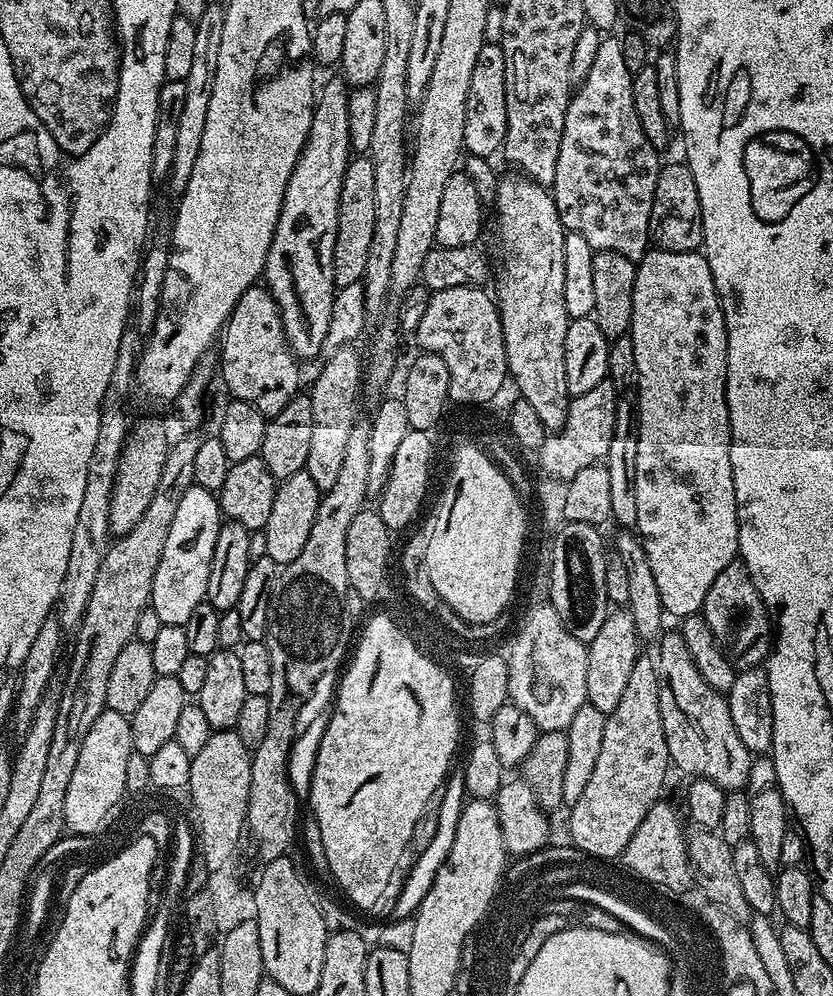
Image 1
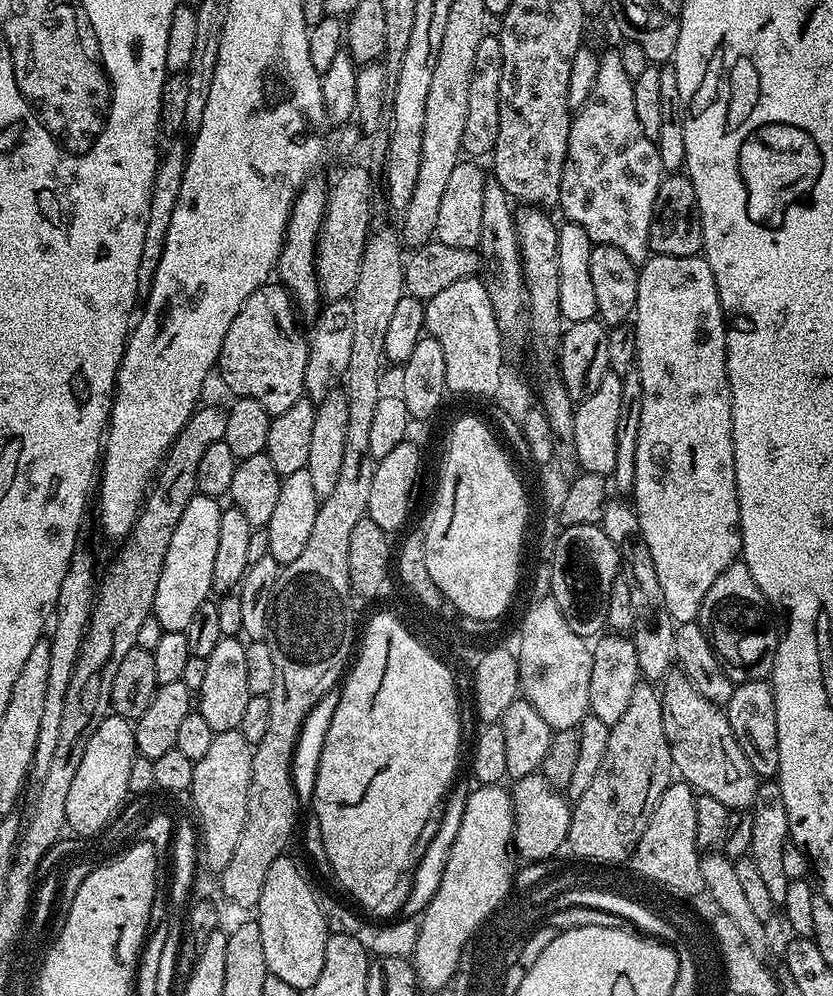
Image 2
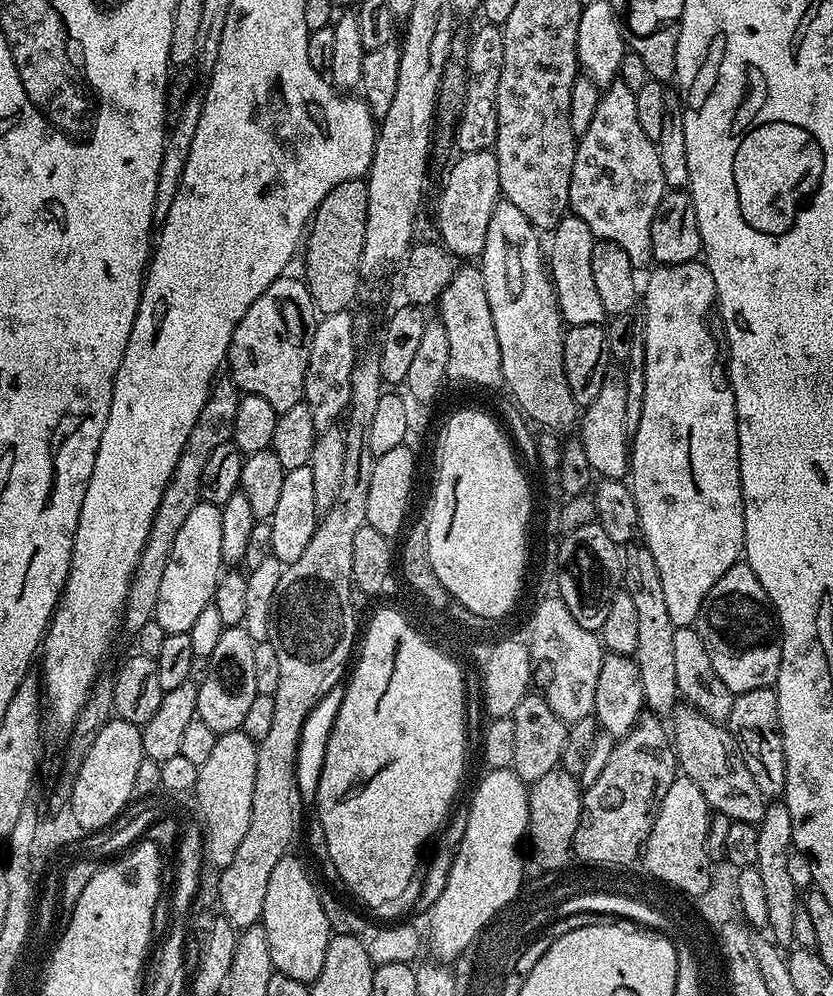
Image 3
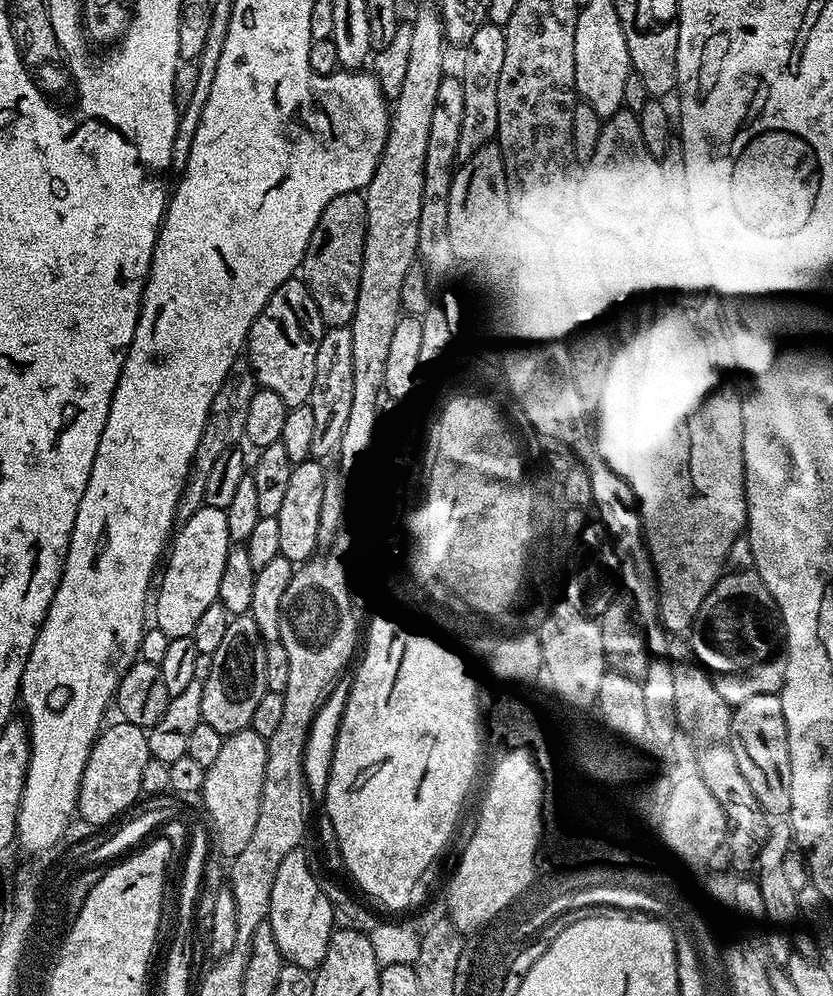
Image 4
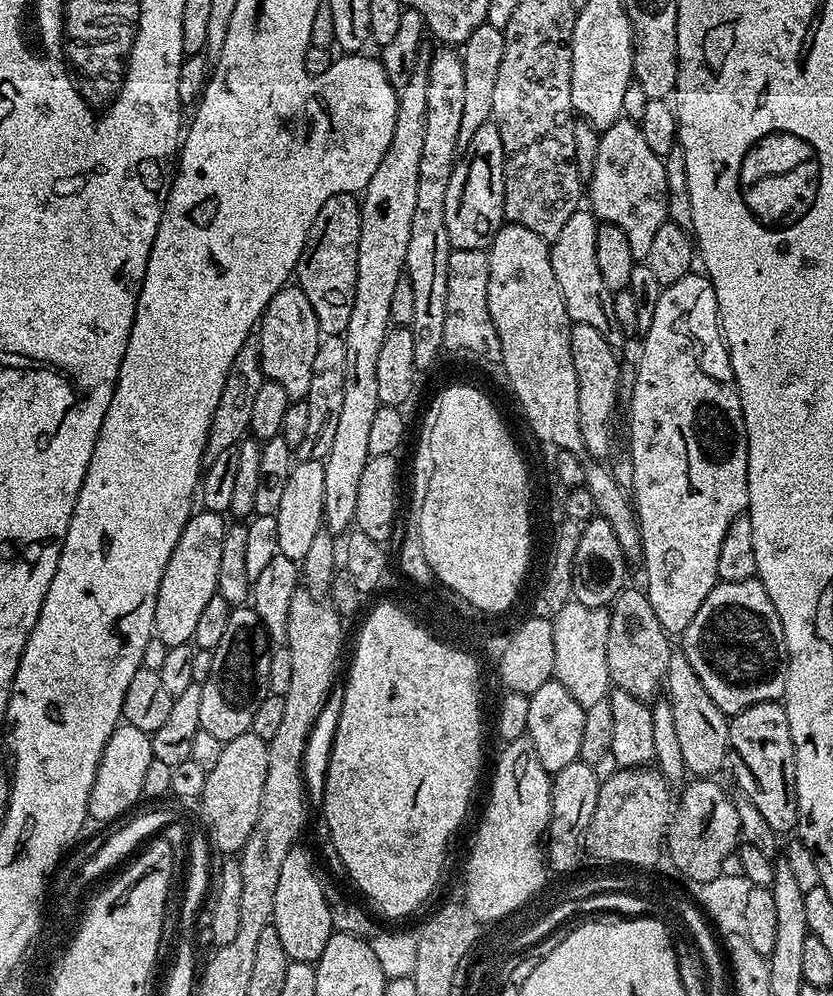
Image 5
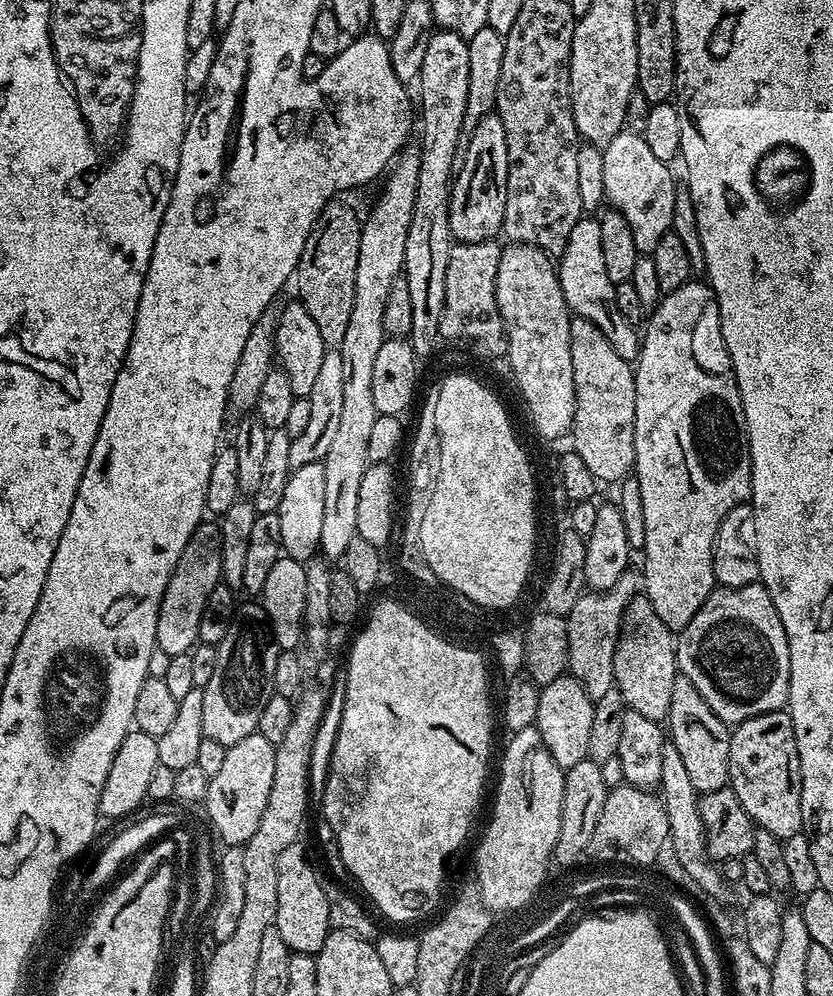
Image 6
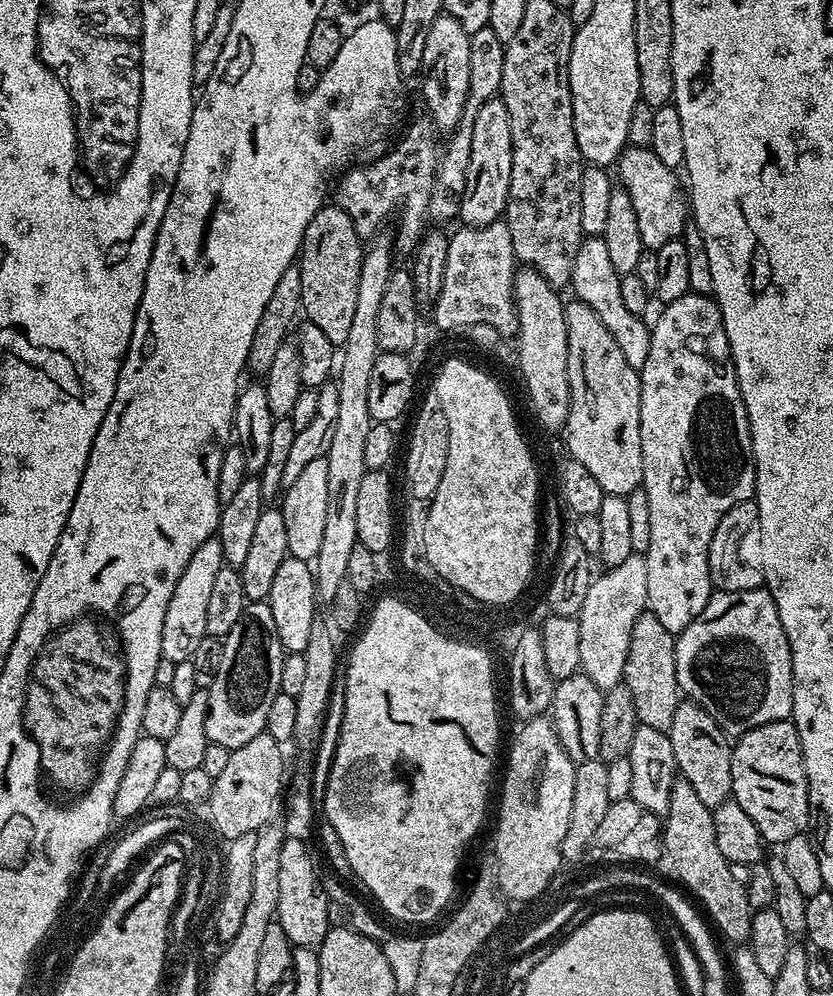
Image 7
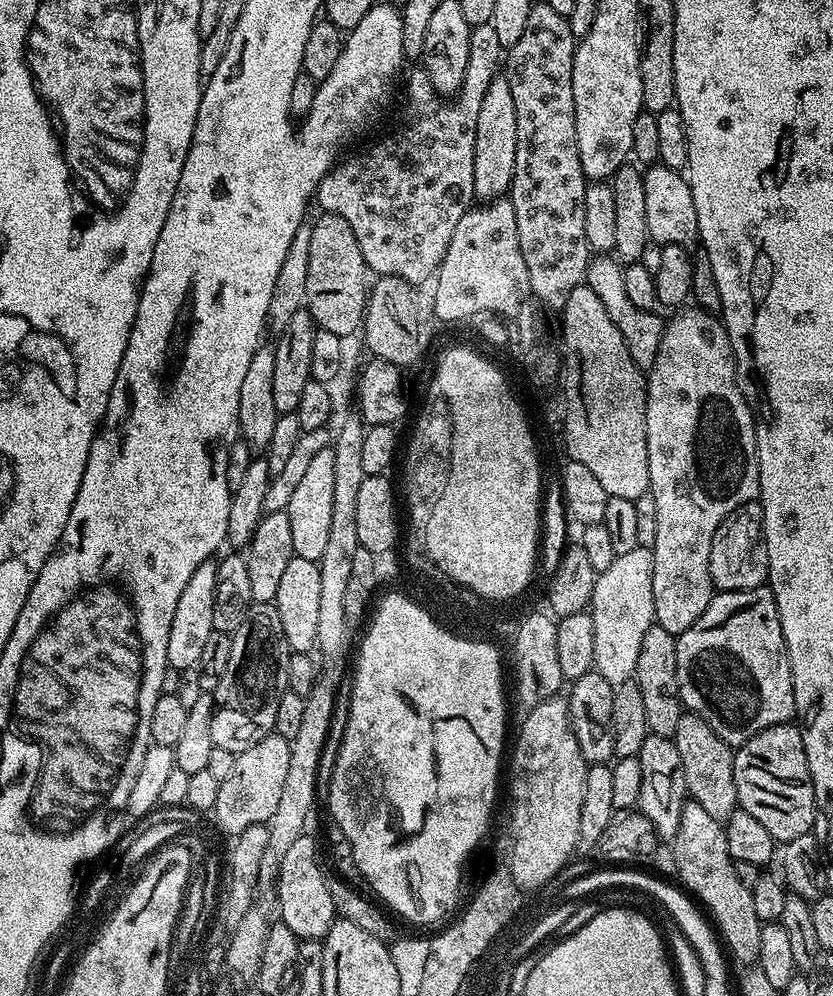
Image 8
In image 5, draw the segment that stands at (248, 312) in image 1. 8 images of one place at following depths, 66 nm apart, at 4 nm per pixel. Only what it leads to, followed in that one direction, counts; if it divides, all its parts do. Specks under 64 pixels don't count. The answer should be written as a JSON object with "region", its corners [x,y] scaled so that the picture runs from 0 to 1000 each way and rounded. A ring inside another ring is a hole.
{"region":[[[359,287],[334,290],[329,299],[324,299],[322,310],[312,319],[310,337],[311,333],[312,366],[318,379],[334,384],[334,388],[343,392],[347,403],[364,403],[372,392],[377,359],[382,356],[382,347],[387,340],[377,307],[372,307],[372,299],[367,299],[367,295]]]}

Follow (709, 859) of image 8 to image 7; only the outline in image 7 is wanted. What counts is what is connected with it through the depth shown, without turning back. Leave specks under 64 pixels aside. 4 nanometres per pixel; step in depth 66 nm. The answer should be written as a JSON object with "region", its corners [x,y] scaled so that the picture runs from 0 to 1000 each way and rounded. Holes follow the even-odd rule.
{"region":[[[814,781],[804,793],[804,813],[795,820],[795,851],[803,859],[814,885],[843,910],[854,927],[879,946],[891,948],[897,945],[900,936],[904,913],[899,910],[897,890],[882,885],[876,874],[878,867],[861,849],[861,835],[857,833],[856,812],[842,805],[833,789],[820,781]]]}

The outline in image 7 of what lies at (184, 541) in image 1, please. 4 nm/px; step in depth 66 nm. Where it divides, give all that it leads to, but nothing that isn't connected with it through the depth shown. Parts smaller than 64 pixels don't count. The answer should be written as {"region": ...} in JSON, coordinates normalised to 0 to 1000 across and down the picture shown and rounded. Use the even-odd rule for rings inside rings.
{"region":[[[256,540],[242,544],[238,552],[233,552],[228,564],[223,564],[223,572],[218,572],[218,580],[214,580],[214,588],[209,588],[209,596],[204,596],[204,604],[199,608],[199,621],[194,624],[193,660],[204,662],[209,667],[229,663],[233,653],[250,638],[247,633],[247,611],[252,595],[257,588],[257,580],[262,572],[271,569],[267,548],[263,541]]]}

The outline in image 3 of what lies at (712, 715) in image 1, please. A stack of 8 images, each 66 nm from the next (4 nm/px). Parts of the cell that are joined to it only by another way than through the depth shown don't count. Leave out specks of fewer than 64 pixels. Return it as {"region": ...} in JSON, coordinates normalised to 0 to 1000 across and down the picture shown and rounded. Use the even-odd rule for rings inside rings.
{"region":[[[826,707],[815,708],[807,718],[804,735],[813,768],[820,778],[830,781],[843,793],[851,810],[858,815],[872,818],[878,824],[896,824],[910,827],[921,811],[920,801],[914,797],[902,780],[890,755],[870,728],[844,719]]]}

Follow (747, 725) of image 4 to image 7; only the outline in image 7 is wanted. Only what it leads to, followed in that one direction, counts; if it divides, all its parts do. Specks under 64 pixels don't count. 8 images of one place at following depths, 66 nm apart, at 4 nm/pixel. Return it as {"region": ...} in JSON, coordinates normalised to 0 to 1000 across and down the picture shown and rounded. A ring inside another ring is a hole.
{"region":[[[950,722],[934,725],[920,725],[920,729],[910,729],[905,733],[894,735],[879,747],[879,764],[876,765],[879,778],[878,802],[884,804],[896,817],[910,829],[912,839],[918,848],[940,849],[948,841],[962,838],[970,827],[972,812],[970,809],[970,782],[963,761],[963,749],[958,741],[958,733]]]}

